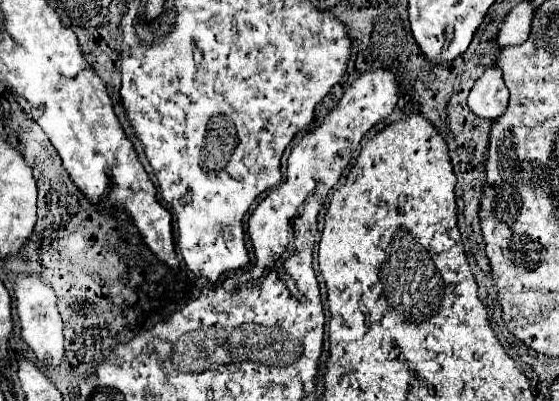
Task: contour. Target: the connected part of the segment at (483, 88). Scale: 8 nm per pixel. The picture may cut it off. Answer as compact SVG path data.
M493 65L489 71L483 73L483 77L475 81L467 105L481 119L495 121L505 113L507 99L509 99L509 91L501 79L501 71Z

